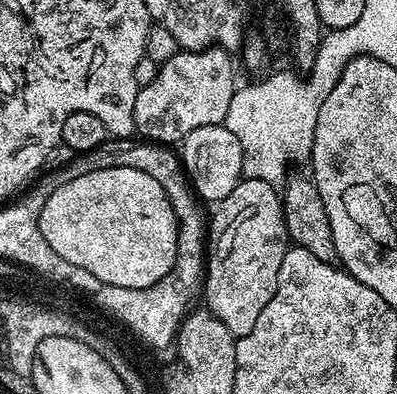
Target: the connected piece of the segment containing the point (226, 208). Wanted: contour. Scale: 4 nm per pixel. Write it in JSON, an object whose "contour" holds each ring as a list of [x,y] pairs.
{"contour":[[[243,178],[224,199],[217,204],[218,212],[214,220],[208,223],[208,254],[205,256],[204,295],[211,315],[224,323],[228,333],[241,337],[252,333],[264,305],[272,301],[276,293],[276,281],[280,277],[280,265],[288,250],[282,200],[275,184],[265,183],[259,179]]]}

